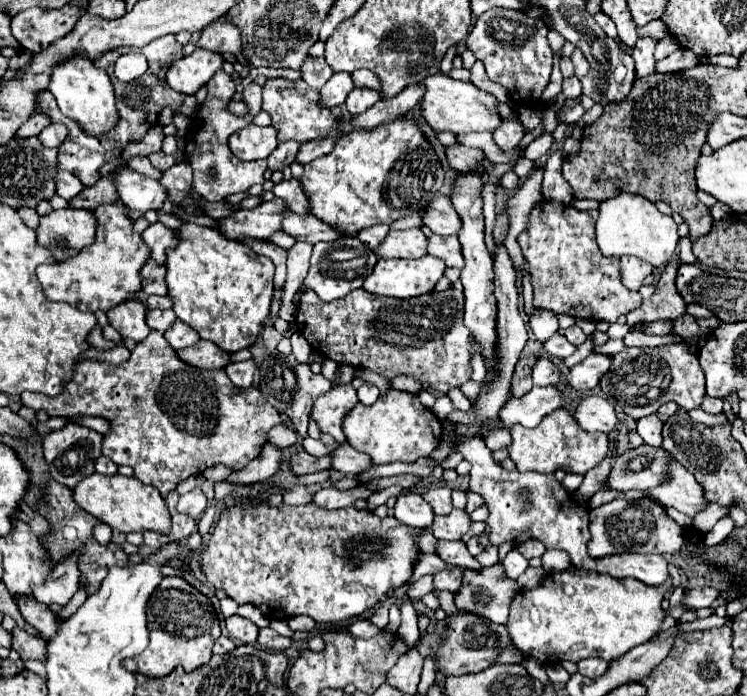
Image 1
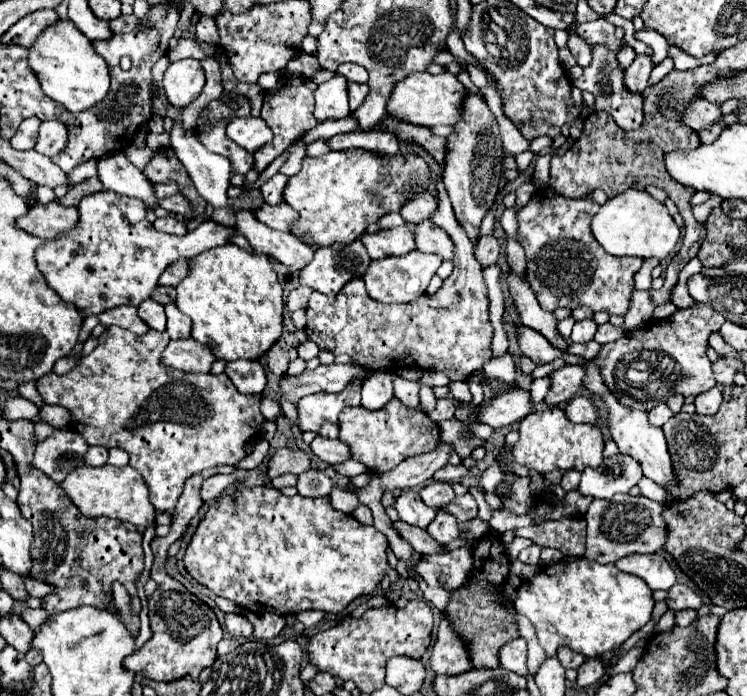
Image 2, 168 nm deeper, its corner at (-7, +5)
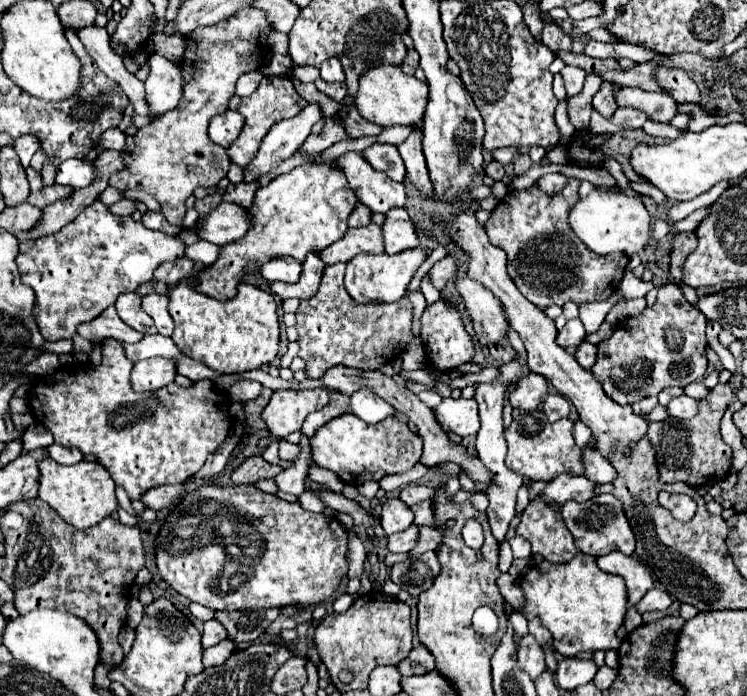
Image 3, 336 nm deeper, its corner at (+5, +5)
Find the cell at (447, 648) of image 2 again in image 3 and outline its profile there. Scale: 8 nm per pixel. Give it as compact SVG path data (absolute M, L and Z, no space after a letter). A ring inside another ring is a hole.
M418 646L410 652L410 656L406 660L402 660L398 664L400 668L400 674L402 676L416 676L416 674L428 674L436 668L436 660L434 656L424 648L424 646Z

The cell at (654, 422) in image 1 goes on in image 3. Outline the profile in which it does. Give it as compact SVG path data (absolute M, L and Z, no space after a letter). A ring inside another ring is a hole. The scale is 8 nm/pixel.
M648 396L648 398L638 400L636 404L632 404L632 408L634 408L634 412L636 412L638 416L646 416L646 414L652 412L652 408L654 408L656 404L658 404L658 398L656 398L656 396Z

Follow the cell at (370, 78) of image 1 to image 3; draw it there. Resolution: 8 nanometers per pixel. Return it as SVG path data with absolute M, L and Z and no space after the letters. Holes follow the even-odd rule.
M336 58L326 60L326 62L320 66L320 76L322 76L322 80L326 80L326 82L344 82L344 70L342 70L340 60L336 60Z

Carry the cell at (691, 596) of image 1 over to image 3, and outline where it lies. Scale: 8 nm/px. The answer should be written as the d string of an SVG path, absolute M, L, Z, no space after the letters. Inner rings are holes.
M652 588L646 592L646 596L638 602L638 610L640 612L648 612L648 610L666 610L672 604L672 598L668 592L660 590L660 588Z

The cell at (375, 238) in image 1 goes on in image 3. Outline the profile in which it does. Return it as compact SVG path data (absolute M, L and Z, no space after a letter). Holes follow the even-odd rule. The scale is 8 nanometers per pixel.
M358 204L354 208L354 212L350 214L350 220L348 220L348 224L352 228L356 228L356 226L368 226L370 222L372 222L372 210L364 208L364 204Z

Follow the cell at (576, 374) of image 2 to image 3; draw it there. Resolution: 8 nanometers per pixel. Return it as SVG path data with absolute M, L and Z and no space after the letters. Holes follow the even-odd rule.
M530 372L526 378L520 380L518 388L510 394L510 402L514 408L528 412L536 410L546 394L548 394L548 380L544 380L544 376L536 376L534 372Z

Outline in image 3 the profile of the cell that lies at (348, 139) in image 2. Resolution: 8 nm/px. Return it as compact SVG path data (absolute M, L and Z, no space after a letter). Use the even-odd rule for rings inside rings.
M376 142L376 144L368 146L366 150L362 150L360 154L372 164L372 168L386 172L392 180L396 180L396 182L404 180L404 164L402 164L402 158L400 158L396 146Z

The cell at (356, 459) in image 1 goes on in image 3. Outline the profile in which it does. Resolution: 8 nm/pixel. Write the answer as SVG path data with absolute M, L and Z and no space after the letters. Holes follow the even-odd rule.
M282 438L280 440L280 452L278 452L278 456L282 460L296 460L300 456L300 444L290 444L290 442L286 442Z

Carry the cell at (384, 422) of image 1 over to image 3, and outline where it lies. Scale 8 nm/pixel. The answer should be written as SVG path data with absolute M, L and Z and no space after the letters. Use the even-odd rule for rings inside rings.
M346 412L324 424L310 440L310 446L312 460L316 460L320 468L332 470L340 480L356 486L364 480L380 480L386 474L410 470L420 460L422 438L410 432L410 428L394 416L388 416L388 420L380 424L364 424L364 420Z

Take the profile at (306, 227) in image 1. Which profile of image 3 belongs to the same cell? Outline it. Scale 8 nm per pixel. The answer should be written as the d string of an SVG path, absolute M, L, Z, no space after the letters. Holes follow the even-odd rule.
M222 202L214 212L210 212L198 230L202 240L226 246L240 240L252 228L252 214L232 202Z

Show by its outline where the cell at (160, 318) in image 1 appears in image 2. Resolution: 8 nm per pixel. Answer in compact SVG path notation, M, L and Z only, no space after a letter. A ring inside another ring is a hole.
M148 298L148 300L142 300L140 306L138 306L138 316L152 328L152 330L166 330L166 320L164 320L164 306L158 304L156 300Z

